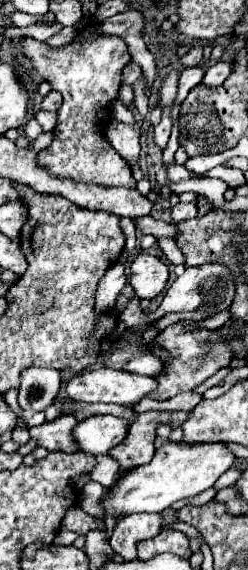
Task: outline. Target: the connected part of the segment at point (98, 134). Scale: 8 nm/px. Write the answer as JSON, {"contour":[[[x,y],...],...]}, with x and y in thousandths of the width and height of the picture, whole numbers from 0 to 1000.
{"contour":[[[371,30],[347,33],[323,58],[347,58],[347,65],[298,68],[258,82],[202,82],[185,72],[145,72],[137,65],[81,68],[81,86],[129,107],[137,125],[258,170],[234,191],[218,247],[153,268],[161,293],[194,296],[226,311],[274,311],[290,318],[371,318],[387,325],[484,325],[540,332],[548,318],[524,289],[427,244],[444,191],[492,149],[492,121],[524,111],[516,82],[468,61],[395,61],[387,37]]]}

